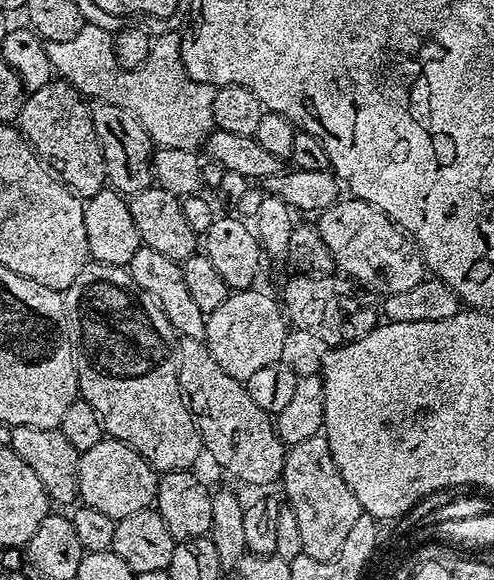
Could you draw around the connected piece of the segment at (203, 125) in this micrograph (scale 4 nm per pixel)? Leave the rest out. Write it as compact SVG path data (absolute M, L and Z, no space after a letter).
M85 25L70 40L44 42L46 56L53 71L69 86L75 86L81 95L92 100L103 100L130 112L138 120L138 124L147 132L157 147L182 148L195 151L212 134L212 96L213 87L205 82L196 82L188 73L180 59L181 35L164 34L151 43L148 58L136 69L125 69L121 66L114 49L113 37L109 31Z

